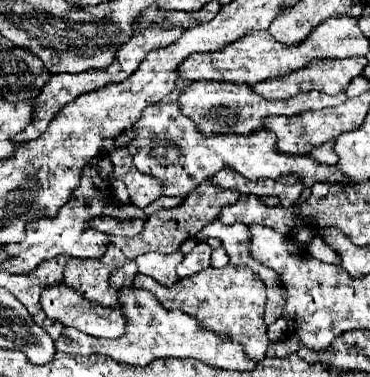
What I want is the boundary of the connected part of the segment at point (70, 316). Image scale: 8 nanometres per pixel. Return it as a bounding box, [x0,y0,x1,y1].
[41,283,125,339]

